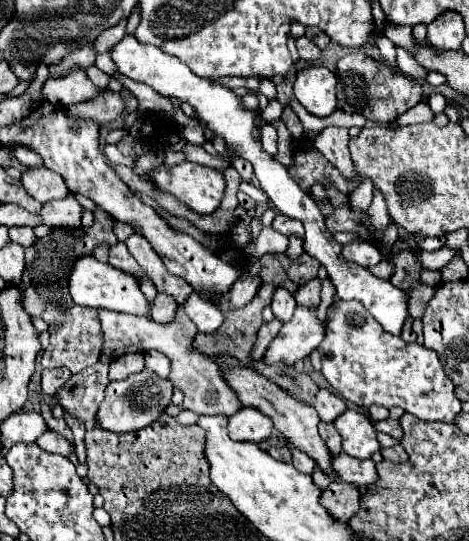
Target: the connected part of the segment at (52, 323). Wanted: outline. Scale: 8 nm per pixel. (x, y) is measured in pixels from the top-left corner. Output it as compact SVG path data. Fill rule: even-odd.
M102 208L94 210L94 218L96 220L90 228L50 228L50 234L46 238L36 238L36 242L26 248L26 268L22 276L24 308L28 314L46 320L50 332L50 346L42 352L44 368L66 366L72 374L76 374L98 362L102 348L98 312L74 304L68 292L68 272L72 272L72 264L80 256L92 256L96 246L100 244L118 244L118 238L114 234L114 220ZM58 238L62 238L62 242L58 242Z

